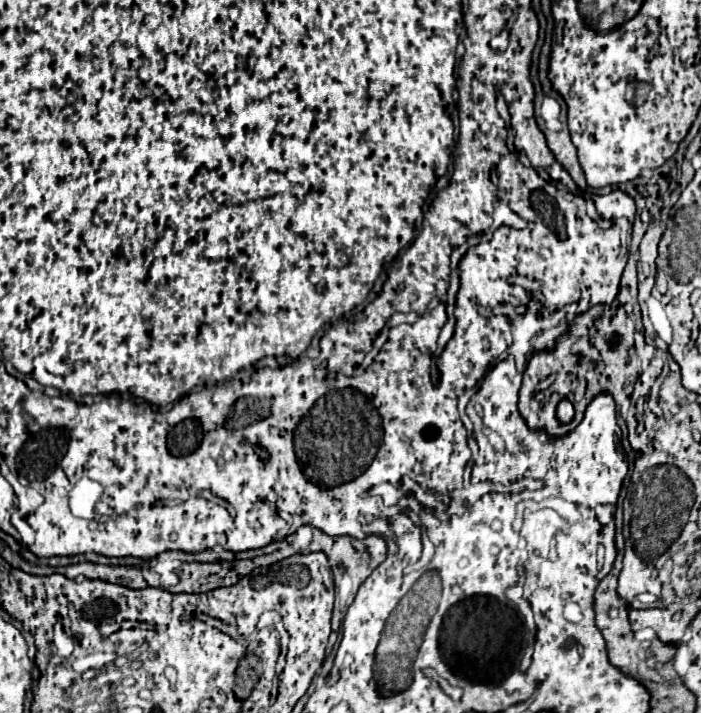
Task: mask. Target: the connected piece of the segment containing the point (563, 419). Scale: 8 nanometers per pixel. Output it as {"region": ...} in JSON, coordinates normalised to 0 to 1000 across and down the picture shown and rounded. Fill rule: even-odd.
{"region":[[[805,560],[805,562],[799,562],[796,565],[796,571],[793,571],[793,588],[802,593],[802,596],[807,596],[807,593],[813,593],[816,588],[819,588],[819,568],[810,562],[810,560]]]}

